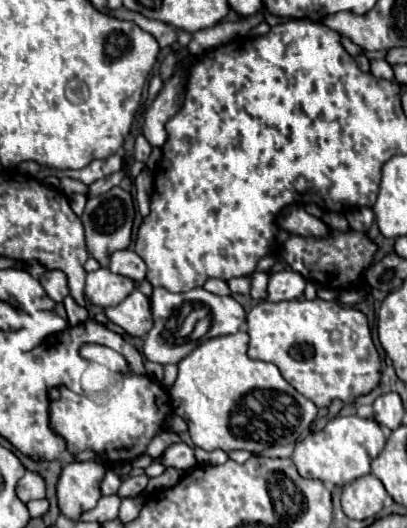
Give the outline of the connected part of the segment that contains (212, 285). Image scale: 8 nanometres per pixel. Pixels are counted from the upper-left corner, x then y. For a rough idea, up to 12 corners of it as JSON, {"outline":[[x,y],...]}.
{"outline":[[208,279],[204,289],[216,295],[232,293],[222,279]]}

